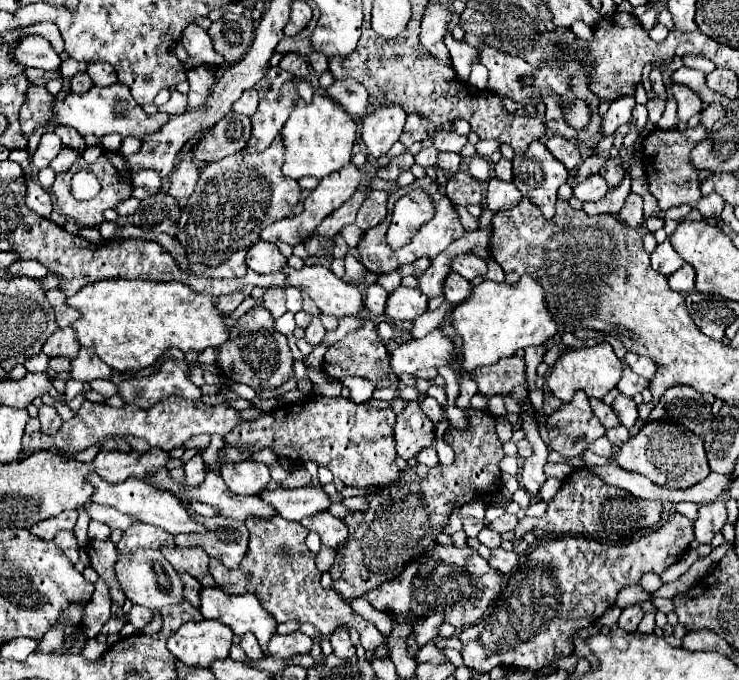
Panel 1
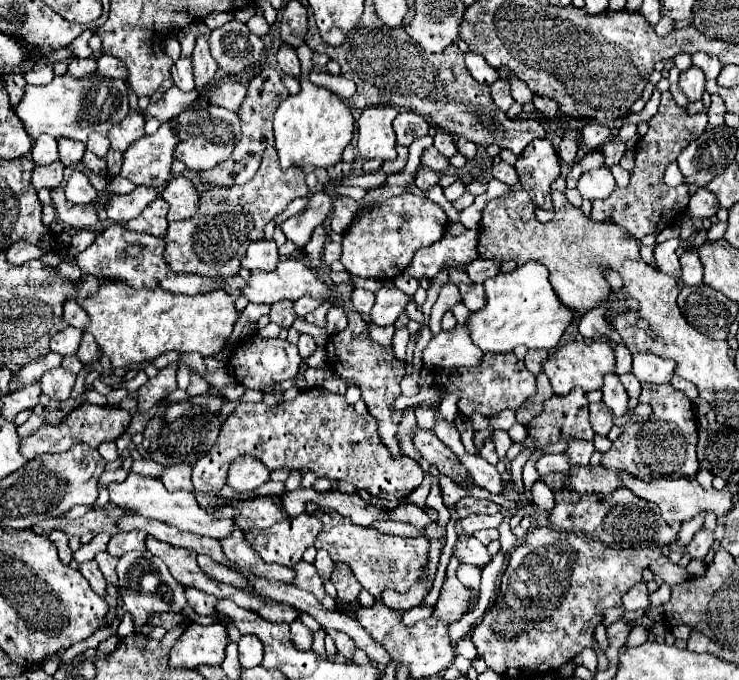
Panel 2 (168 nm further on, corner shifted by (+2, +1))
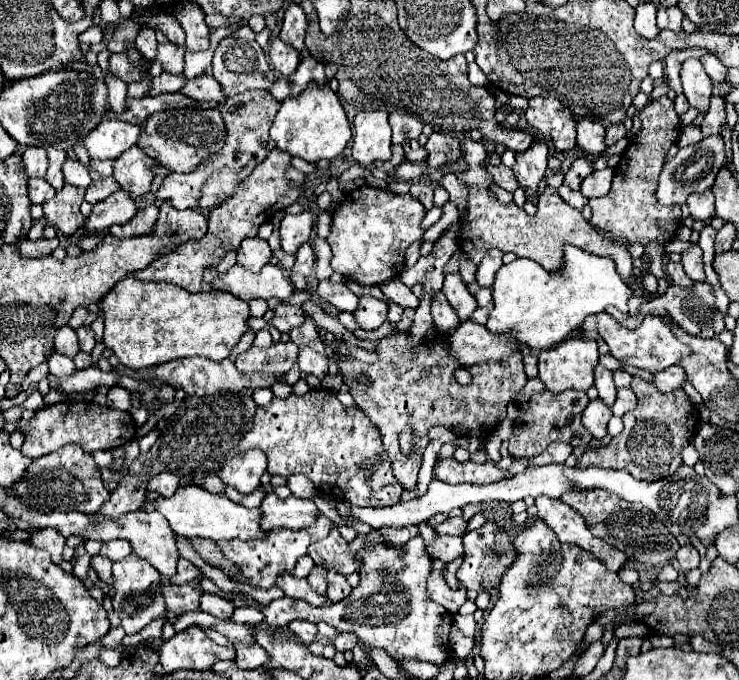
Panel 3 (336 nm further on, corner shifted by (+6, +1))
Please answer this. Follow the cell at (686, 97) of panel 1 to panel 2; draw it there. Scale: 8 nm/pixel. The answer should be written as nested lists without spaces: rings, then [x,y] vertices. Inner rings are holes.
[[[687,69],[681,73],[681,79],[679,79],[679,87],[681,91],[687,95],[689,101],[699,101],[701,95],[703,95],[703,87],[705,87],[705,75],[701,69]]]

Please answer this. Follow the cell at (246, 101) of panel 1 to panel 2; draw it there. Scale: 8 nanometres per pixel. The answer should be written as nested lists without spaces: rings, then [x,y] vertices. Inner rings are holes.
[[[219,81],[215,85],[211,85],[209,89],[205,89],[205,93],[209,95],[209,103],[229,109],[229,111],[239,111],[239,105],[243,103],[245,95],[247,95],[247,87],[239,85],[239,83],[229,83],[229,81]]]

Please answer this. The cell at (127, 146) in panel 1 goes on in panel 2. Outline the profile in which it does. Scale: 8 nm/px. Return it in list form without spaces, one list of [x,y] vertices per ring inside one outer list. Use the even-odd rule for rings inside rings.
[[[131,111],[131,117],[127,117],[127,121],[119,123],[119,125],[115,125],[115,129],[111,129],[111,133],[109,133],[111,149],[125,153],[133,141],[137,141],[139,137],[145,135],[143,127],[145,127],[143,115]]]

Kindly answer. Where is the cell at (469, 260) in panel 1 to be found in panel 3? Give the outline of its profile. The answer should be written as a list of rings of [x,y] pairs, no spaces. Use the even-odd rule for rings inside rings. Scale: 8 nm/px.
[[[489,249],[487,255],[483,257],[481,265],[477,267],[477,283],[481,287],[491,287],[493,281],[495,281],[495,273],[499,271],[499,267],[503,265],[501,261],[503,253],[499,249]]]

